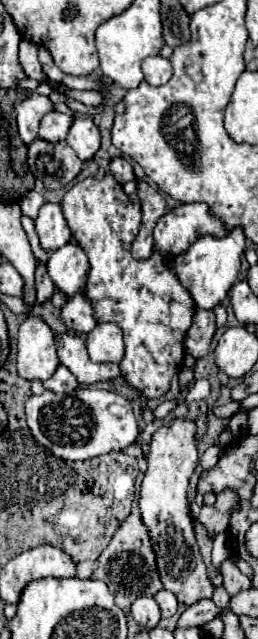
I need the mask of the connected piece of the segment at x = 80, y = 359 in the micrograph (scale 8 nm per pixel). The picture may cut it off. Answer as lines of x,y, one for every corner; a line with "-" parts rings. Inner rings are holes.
72,331
56,335
56,345
60,363
66,365
82,385
110,381
120,375
116,363
92,363
86,353
86,341

